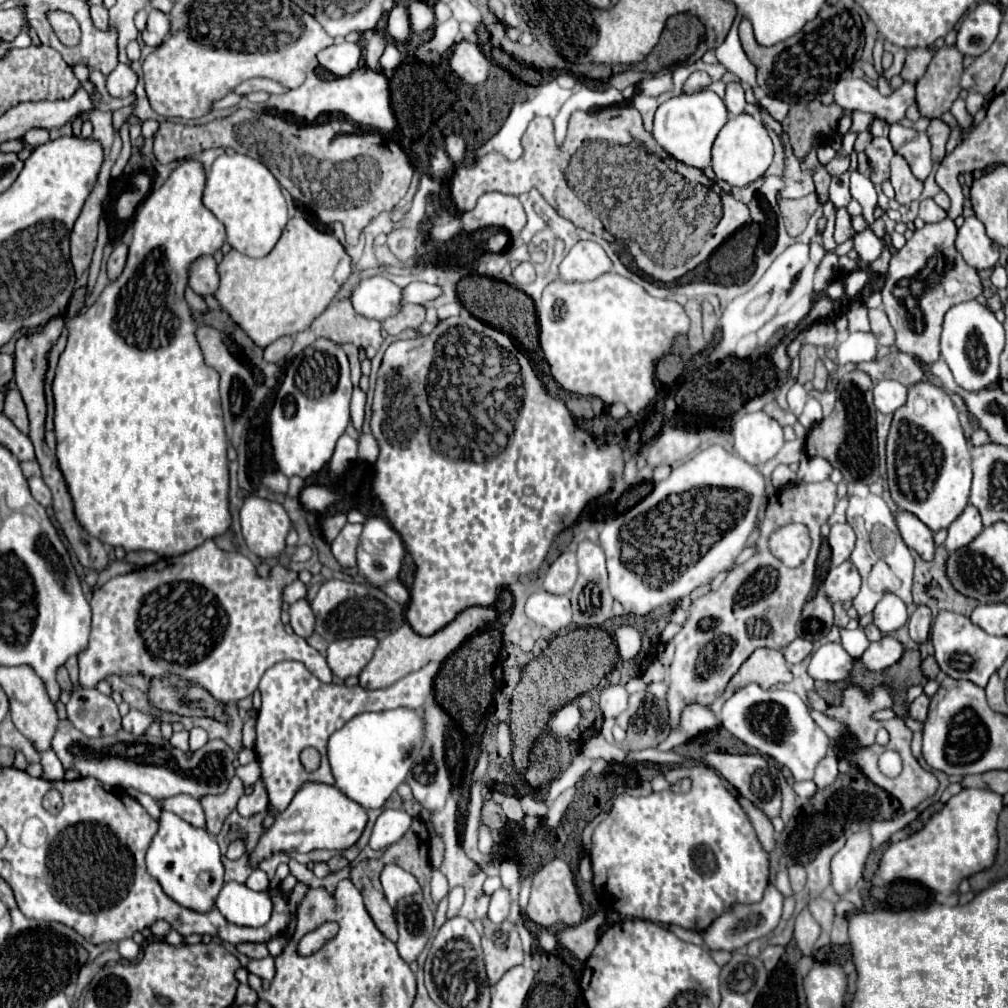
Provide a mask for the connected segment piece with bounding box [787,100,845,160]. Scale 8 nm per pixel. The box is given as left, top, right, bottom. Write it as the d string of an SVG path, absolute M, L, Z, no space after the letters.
M819 100L809 104L793 104L789 110L787 136L795 158L803 160L809 154L815 142L815 134L821 134L823 138L833 136L843 114L845 110L841 110L841 106L823 106Z

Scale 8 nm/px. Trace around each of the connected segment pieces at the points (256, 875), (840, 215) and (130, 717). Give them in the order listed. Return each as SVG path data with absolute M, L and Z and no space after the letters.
M255 870L249 878L247 878L247 882L245 882L251 890L265 890L267 886L269 886L269 878L267 878L267 874L263 872L263 870Z
M841 208L837 212L837 218L835 218L835 230L834 230L834 239L837 244L849 240L855 236L855 230L851 228L851 216L847 214L845 208Z
M129 710L129 714L123 716L123 730L131 732L131 734L143 734L153 720L155 718L151 714L145 714L139 710Z

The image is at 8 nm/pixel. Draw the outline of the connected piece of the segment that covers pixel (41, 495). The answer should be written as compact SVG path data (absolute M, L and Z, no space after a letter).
M31 476L31 478L27 478L27 482L29 482L29 490L31 490L31 496L41 504L41 506L51 506L51 490L45 486L45 482L43 482L43 478L39 478L39 476Z

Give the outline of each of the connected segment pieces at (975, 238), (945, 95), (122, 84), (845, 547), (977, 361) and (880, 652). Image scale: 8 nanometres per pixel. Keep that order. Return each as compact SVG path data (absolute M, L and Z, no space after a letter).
M965 218L957 234L957 250L975 270L993 268L999 260L999 246L985 234L985 226L975 218Z
M955 46L935 50L925 74L917 80L917 106L923 118L939 118L959 98L963 54Z
M117 64L117 68L107 76L107 90L113 98L129 98L135 90L137 76L127 64Z
M835 524L831 526L831 532L827 536L829 546L831 546L831 564L839 566L845 562L855 546L855 534L849 524Z
M969 300L957 306L951 306L943 320L941 332L941 358L951 368L955 380L965 390L985 390L985 386L999 380L999 356L1005 346L1003 324L995 314L981 302Z
M883 636L879 642L869 644L869 648L861 654L861 662L867 670L877 672L893 666L901 656L903 656L903 646L895 638Z

